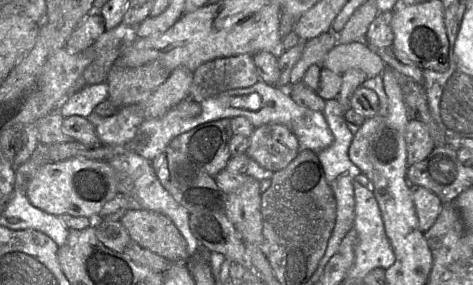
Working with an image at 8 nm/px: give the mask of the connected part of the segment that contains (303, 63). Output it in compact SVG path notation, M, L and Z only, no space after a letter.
M325 32L318 37L307 40L301 58L293 66L290 74L290 84L298 84L303 81L307 69L313 65L322 65L327 53L336 45L337 34Z

